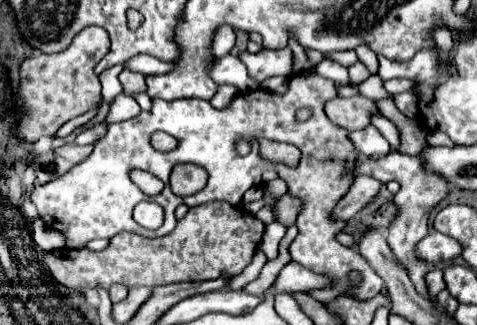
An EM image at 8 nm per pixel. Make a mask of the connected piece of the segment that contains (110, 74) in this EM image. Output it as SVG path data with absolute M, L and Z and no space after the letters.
M113 66L113 68L109 68L107 72L103 72L99 78L101 78L101 86L103 86L103 106L101 106L101 112L87 124L87 126L91 126L91 124L97 124L97 122L103 122L103 118L105 118L105 114L107 114L107 110L109 110L109 102L117 96L117 94L121 94L121 82L119 82L119 72L123 70L123 66Z

